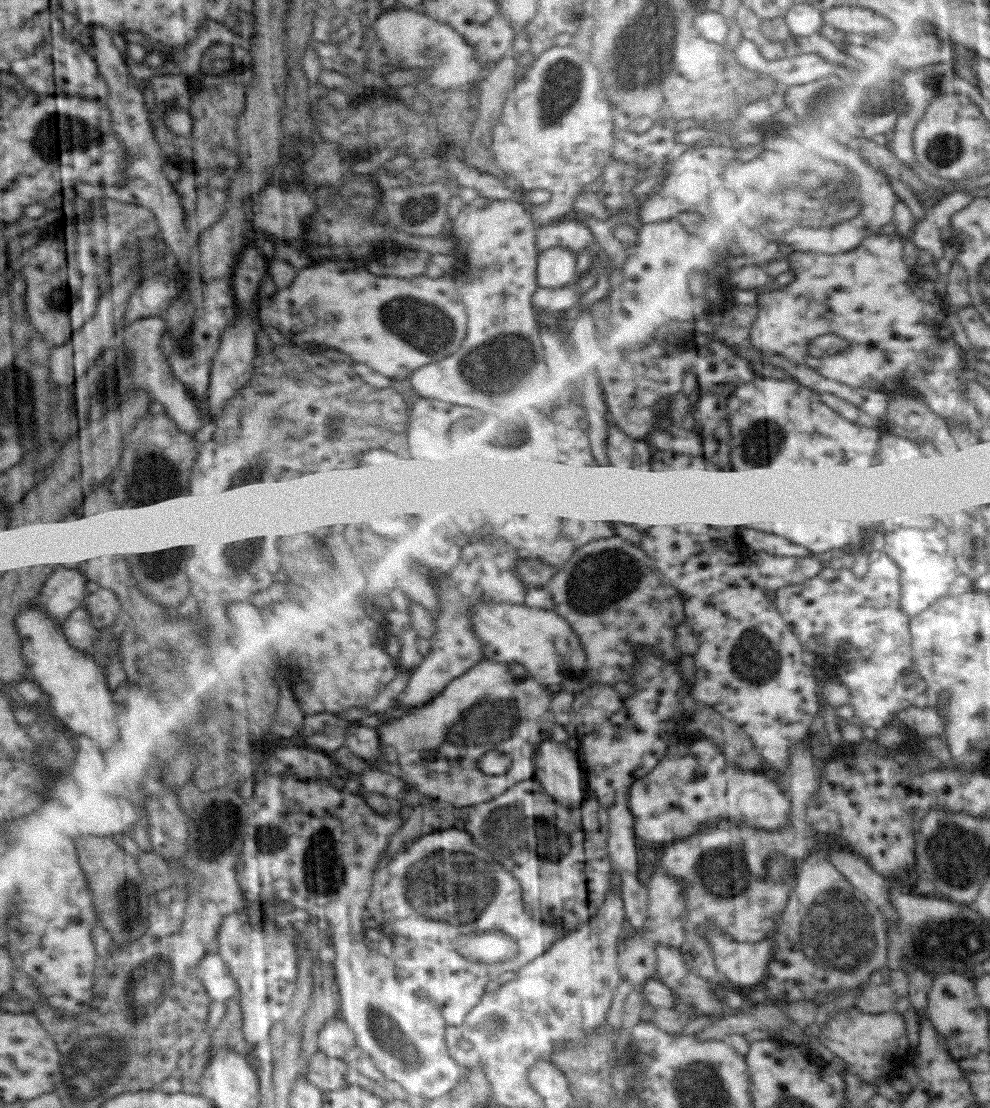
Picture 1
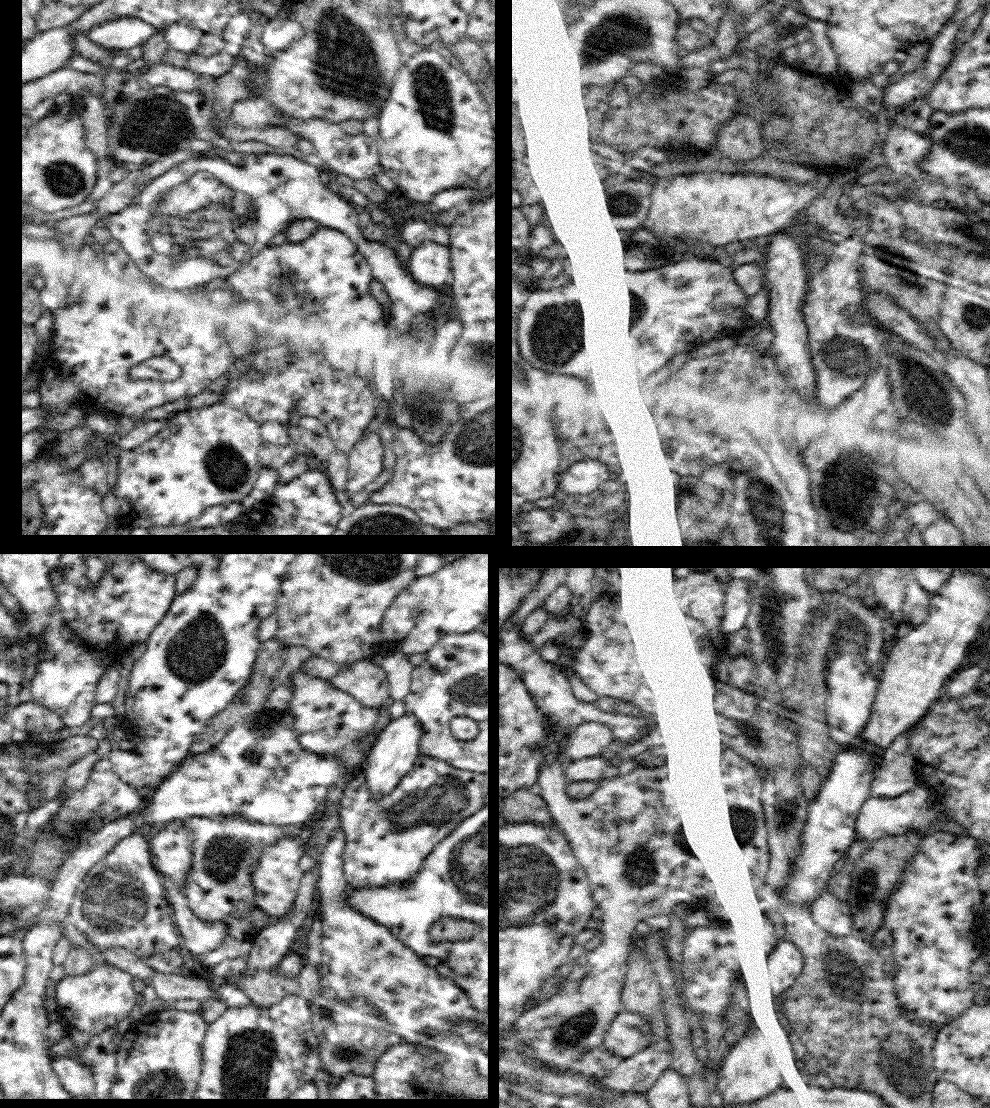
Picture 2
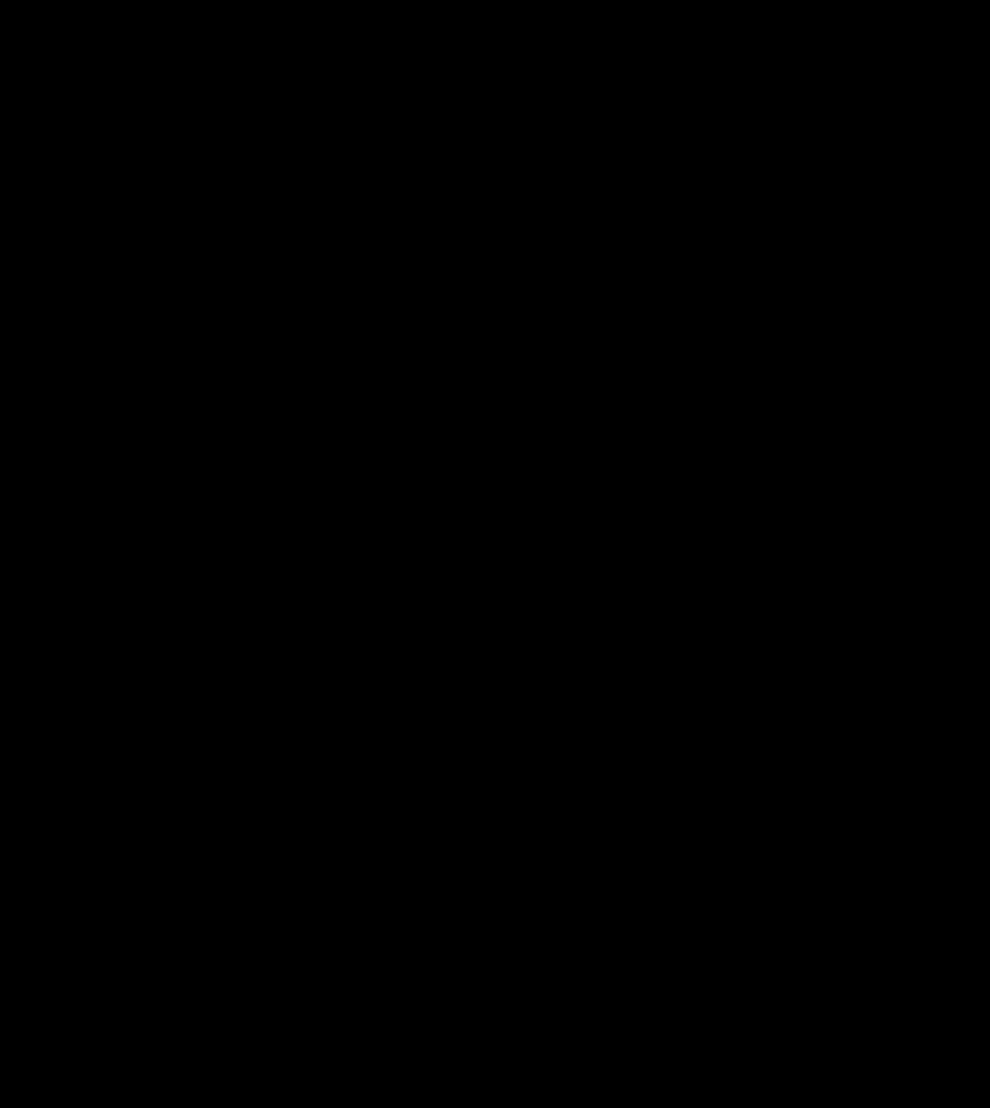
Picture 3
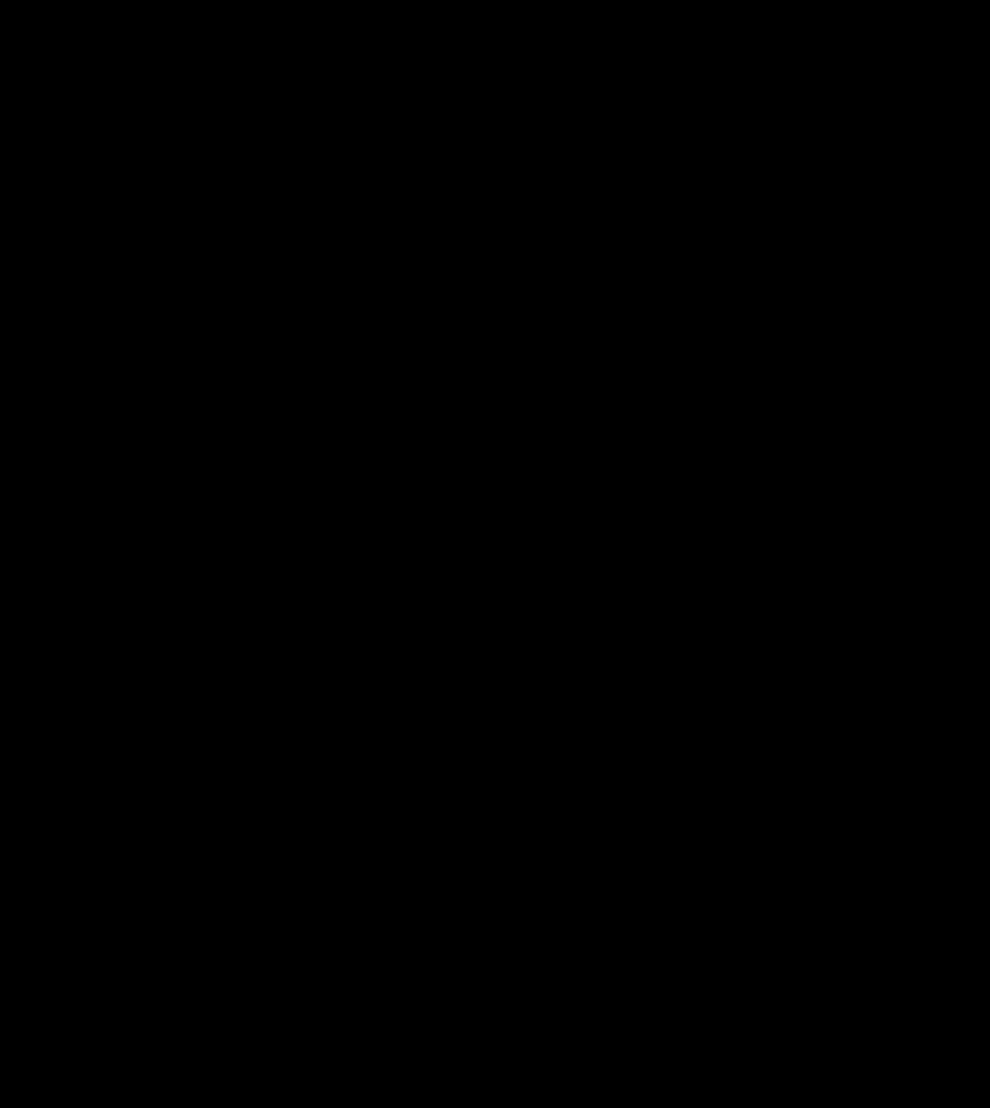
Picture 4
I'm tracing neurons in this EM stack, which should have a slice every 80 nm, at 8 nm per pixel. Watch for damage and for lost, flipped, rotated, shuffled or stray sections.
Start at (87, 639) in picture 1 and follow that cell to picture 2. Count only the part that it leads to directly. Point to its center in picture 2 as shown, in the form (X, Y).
(914, 610)

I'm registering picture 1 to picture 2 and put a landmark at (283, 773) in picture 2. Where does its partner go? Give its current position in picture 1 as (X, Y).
(670, 792)

